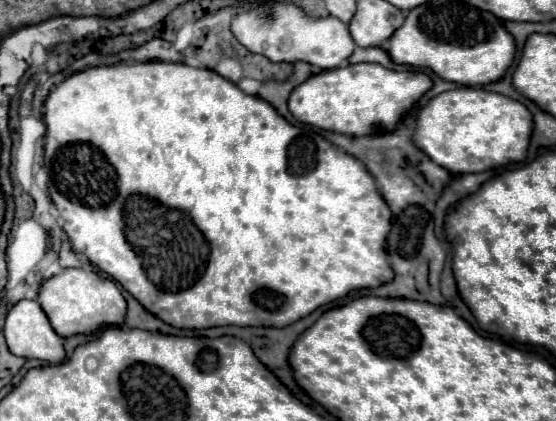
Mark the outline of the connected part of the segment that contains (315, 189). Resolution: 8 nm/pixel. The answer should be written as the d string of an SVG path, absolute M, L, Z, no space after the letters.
M137 62L89 68L63 80L45 100L45 164L51 174L51 198L63 218L73 250L85 254L93 266L117 280L145 310L175 328L205 330L215 326L273 326L285 328L319 306L345 298L353 290L377 288L393 280L385 242L391 230L391 212L365 164L327 142L309 126L289 124L259 96L249 96L213 70L191 68L179 62Z

